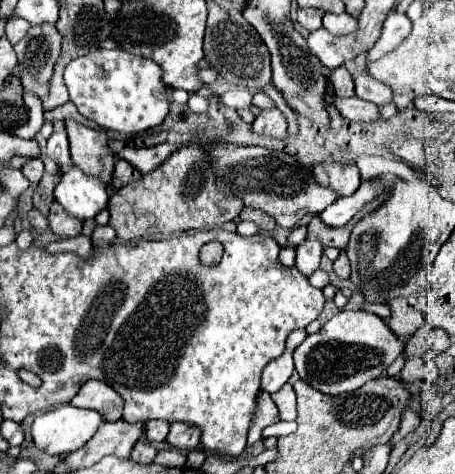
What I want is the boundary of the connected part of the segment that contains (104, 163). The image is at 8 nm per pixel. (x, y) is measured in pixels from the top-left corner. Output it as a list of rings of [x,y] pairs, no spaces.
[[[67,121],[67,135],[71,143],[73,165],[85,175],[97,177],[105,185],[111,185],[115,155],[107,145],[105,131],[83,127],[77,121]]]

